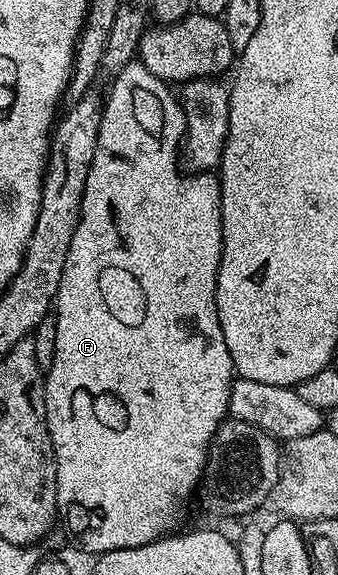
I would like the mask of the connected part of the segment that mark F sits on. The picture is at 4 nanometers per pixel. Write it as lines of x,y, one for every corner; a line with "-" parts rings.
138,59
130,61
124,69
114,78
115,81
111,85
111,94
106,94
103,102
103,114
101,115
101,127
97,131
97,145
93,151
93,163
89,167
89,175
85,179
85,195
81,203
81,211
79,212
79,222
73,231
73,243
69,243
69,255
65,259
65,271
61,271
61,287
55,296
55,304
53,306
53,316
57,327
59,328
59,346
53,351
53,363
45,371
45,380
43,390
45,391
45,411
47,412
47,426
49,427
49,435
53,443
53,451
55,452
55,462
57,463
57,513
67,524
67,529
94,555
102,555
109,551
117,551
118,549
132,549
133,547
141,547
148,545
154,541
158,541
160,537
166,537
174,534
180,528
179,525
183,521
183,504
192,497
193,494
200,488
201,482
205,477
207,467
207,451
211,448
211,439
215,436
215,432
223,424
228,416
227,400
231,394
231,382
236,376
235,365
231,361
229,355
229,347
225,347
225,335
221,331
221,323
217,315
217,303
215,302
215,284
217,283
217,271
219,264
223,258
223,220
221,219
221,195
219,194
219,178
214,172
199,171
194,175
196,177
182,177
179,174
179,153
181,157
181,146
185,141
187,124
183,118
182,104
170,93
168,82
159,81
151,72
149,72

